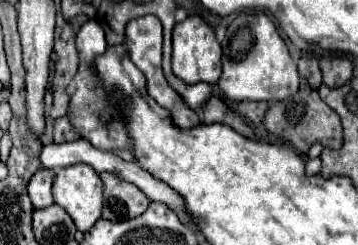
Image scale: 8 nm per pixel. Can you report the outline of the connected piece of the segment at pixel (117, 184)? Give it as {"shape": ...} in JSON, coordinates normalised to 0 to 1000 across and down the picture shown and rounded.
{"shape":[[[316,706],[277,714],[293,755],[288,886],[304,902],[349,902],[394,878],[416,845],[416,812],[372,747],[344,739]]]}

